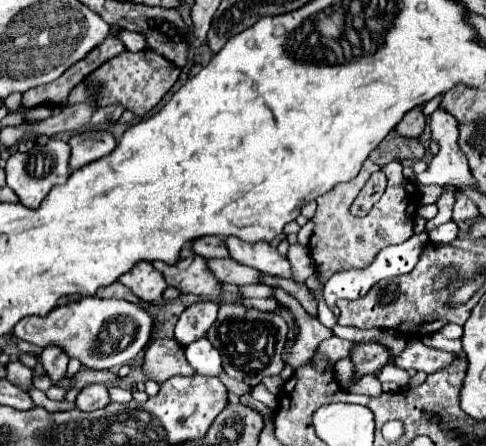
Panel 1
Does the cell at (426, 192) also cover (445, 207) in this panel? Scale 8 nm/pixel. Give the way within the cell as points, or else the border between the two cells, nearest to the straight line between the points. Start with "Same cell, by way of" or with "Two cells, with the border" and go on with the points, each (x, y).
Two cells, with the border (436, 204), (438, 198), (445, 191), (445, 187)

